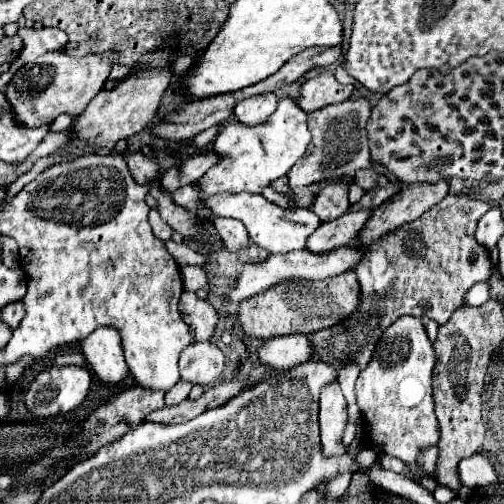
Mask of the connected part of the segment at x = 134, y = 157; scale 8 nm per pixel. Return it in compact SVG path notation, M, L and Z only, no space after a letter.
M128 150L126 154L122 154L122 156L124 156L124 160L126 160L128 168L130 168L132 178L134 178L138 184L146 184L146 182L150 182L150 180L156 178L158 164L156 164L154 160L146 158L146 156L140 154L140 152L130 152L130 150Z

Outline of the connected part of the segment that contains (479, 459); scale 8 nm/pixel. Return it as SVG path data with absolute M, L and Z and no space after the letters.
M476 452L470 458L464 458L458 466L460 472L460 480L464 486L468 488L476 488L476 486L488 486L496 480L496 468L490 460L490 456Z

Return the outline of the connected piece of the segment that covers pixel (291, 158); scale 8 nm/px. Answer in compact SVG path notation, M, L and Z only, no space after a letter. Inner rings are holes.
M280 100L276 112L268 118L266 124L256 128L246 128L238 122L230 122L222 128L218 138L214 140L212 150L218 154L220 162L216 162L198 182L196 186L180 188L176 194L172 194L172 200L176 206L184 206L190 214L194 214L200 220L212 222L216 216L204 206L204 200L214 194L234 194L234 192L250 192L250 194L262 194L266 186L270 186L274 180L288 174L288 170L304 156L312 136L306 126L306 112L296 106L294 100Z

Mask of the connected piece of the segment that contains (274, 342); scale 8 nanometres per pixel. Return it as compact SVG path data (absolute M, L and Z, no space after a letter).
M306 334L276 336L264 342L264 346L258 352L258 358L276 370L288 370L294 368L296 364L314 360L312 342L308 340Z

